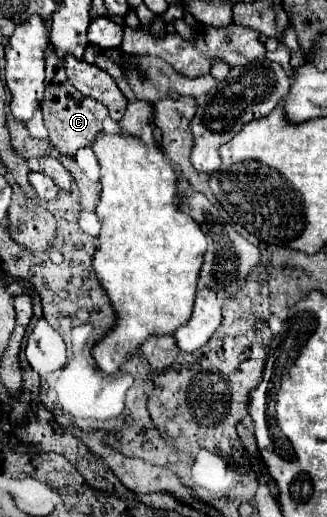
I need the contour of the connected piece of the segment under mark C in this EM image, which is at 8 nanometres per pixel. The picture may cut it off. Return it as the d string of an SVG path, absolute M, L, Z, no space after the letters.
M48 48L46 52L46 94L40 102L40 108L44 112L44 126L48 128L50 142L56 146L56 150L64 156L74 156L78 148L90 146L96 136L102 132L102 122L108 116L108 110L92 100L76 92L76 88L68 82L64 72L64 60L54 54L54 50Z

